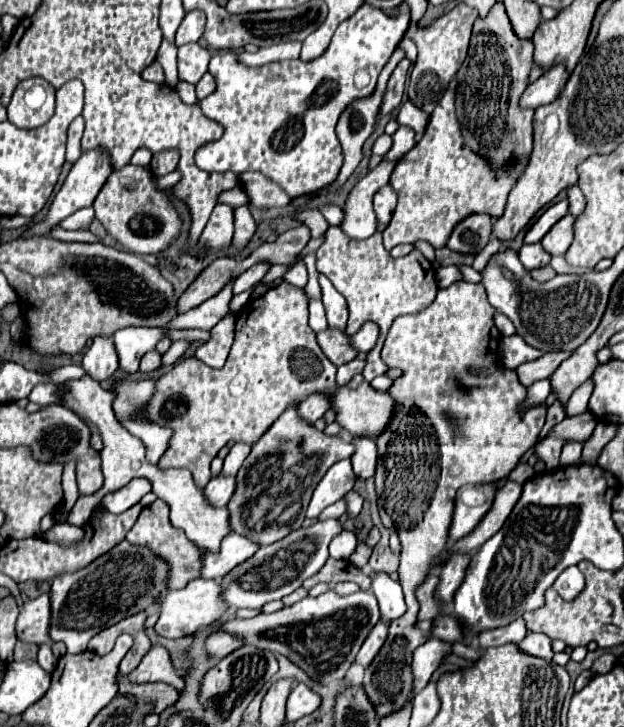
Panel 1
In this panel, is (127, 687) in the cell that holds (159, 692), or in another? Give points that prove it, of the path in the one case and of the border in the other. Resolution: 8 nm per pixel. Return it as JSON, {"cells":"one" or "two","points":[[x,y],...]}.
{"cells":"one","points":[[143,695]]}

